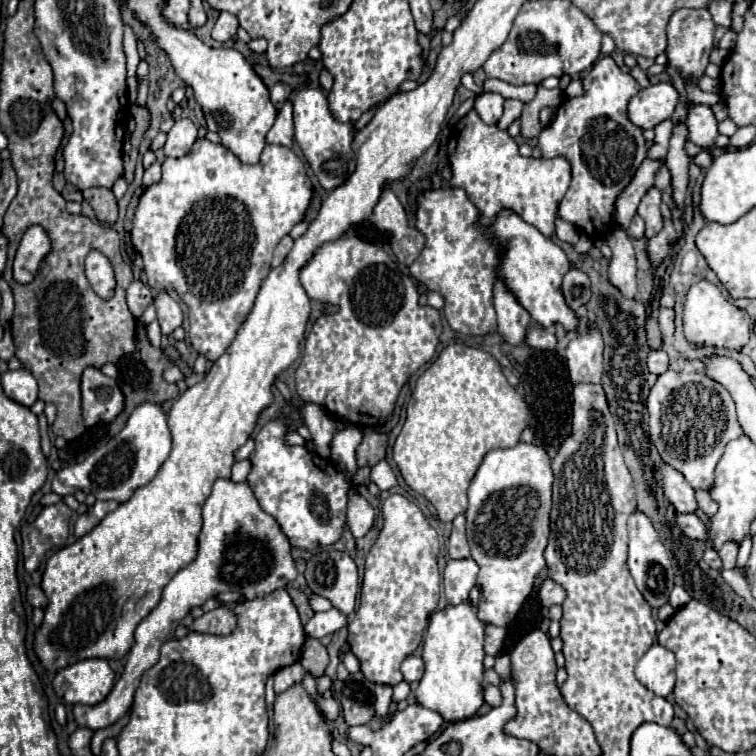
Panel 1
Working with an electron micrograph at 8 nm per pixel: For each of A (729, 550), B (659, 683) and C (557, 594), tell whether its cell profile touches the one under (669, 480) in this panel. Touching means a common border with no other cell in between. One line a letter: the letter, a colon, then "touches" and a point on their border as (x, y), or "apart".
A: apart
B: apart
C: apart

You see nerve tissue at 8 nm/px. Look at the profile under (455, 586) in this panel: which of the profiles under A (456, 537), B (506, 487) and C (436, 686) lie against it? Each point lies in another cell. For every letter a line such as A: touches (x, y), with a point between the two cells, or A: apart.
A: touches (458, 558)
B: touches (478, 568)
C: touches (456, 603)

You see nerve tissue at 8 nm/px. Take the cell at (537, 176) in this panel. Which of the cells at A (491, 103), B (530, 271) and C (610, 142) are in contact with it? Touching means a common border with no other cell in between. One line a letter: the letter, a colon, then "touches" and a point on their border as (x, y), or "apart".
A: touches (482, 119)
B: touches (498, 213)
C: touches (571, 176)

